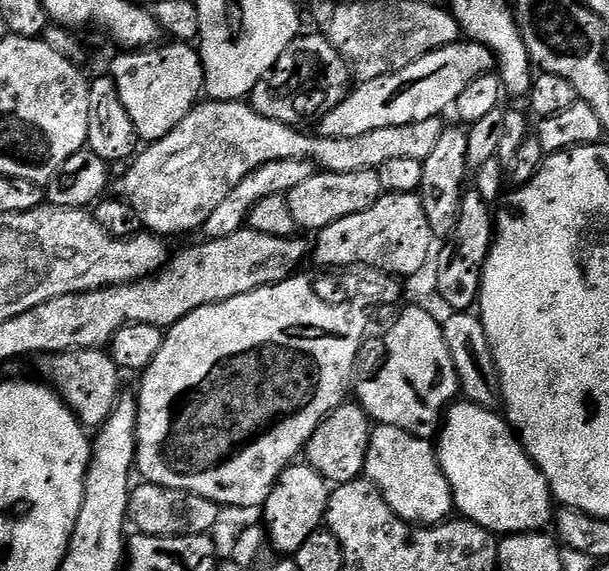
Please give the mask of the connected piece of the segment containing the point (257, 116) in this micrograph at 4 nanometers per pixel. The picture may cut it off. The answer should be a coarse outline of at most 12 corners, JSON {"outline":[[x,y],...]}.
{"outline":[[242,100],[195,104],[118,180],[147,233],[201,229],[268,162],[426,160],[433,116],[305,136]]}

